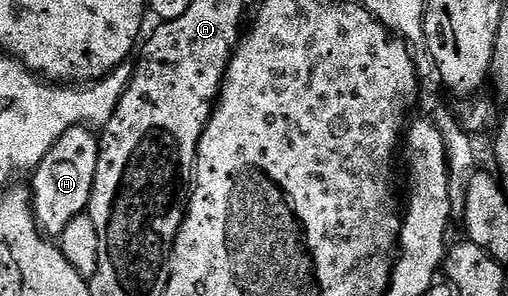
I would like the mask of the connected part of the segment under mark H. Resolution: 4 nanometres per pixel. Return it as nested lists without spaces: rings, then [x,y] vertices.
[[[87,126],[71,127],[58,137],[52,148],[35,164],[30,190],[36,222],[48,237],[59,237],[70,221],[88,210],[88,202],[94,189],[94,173],[98,169],[100,140],[95,130]]]

